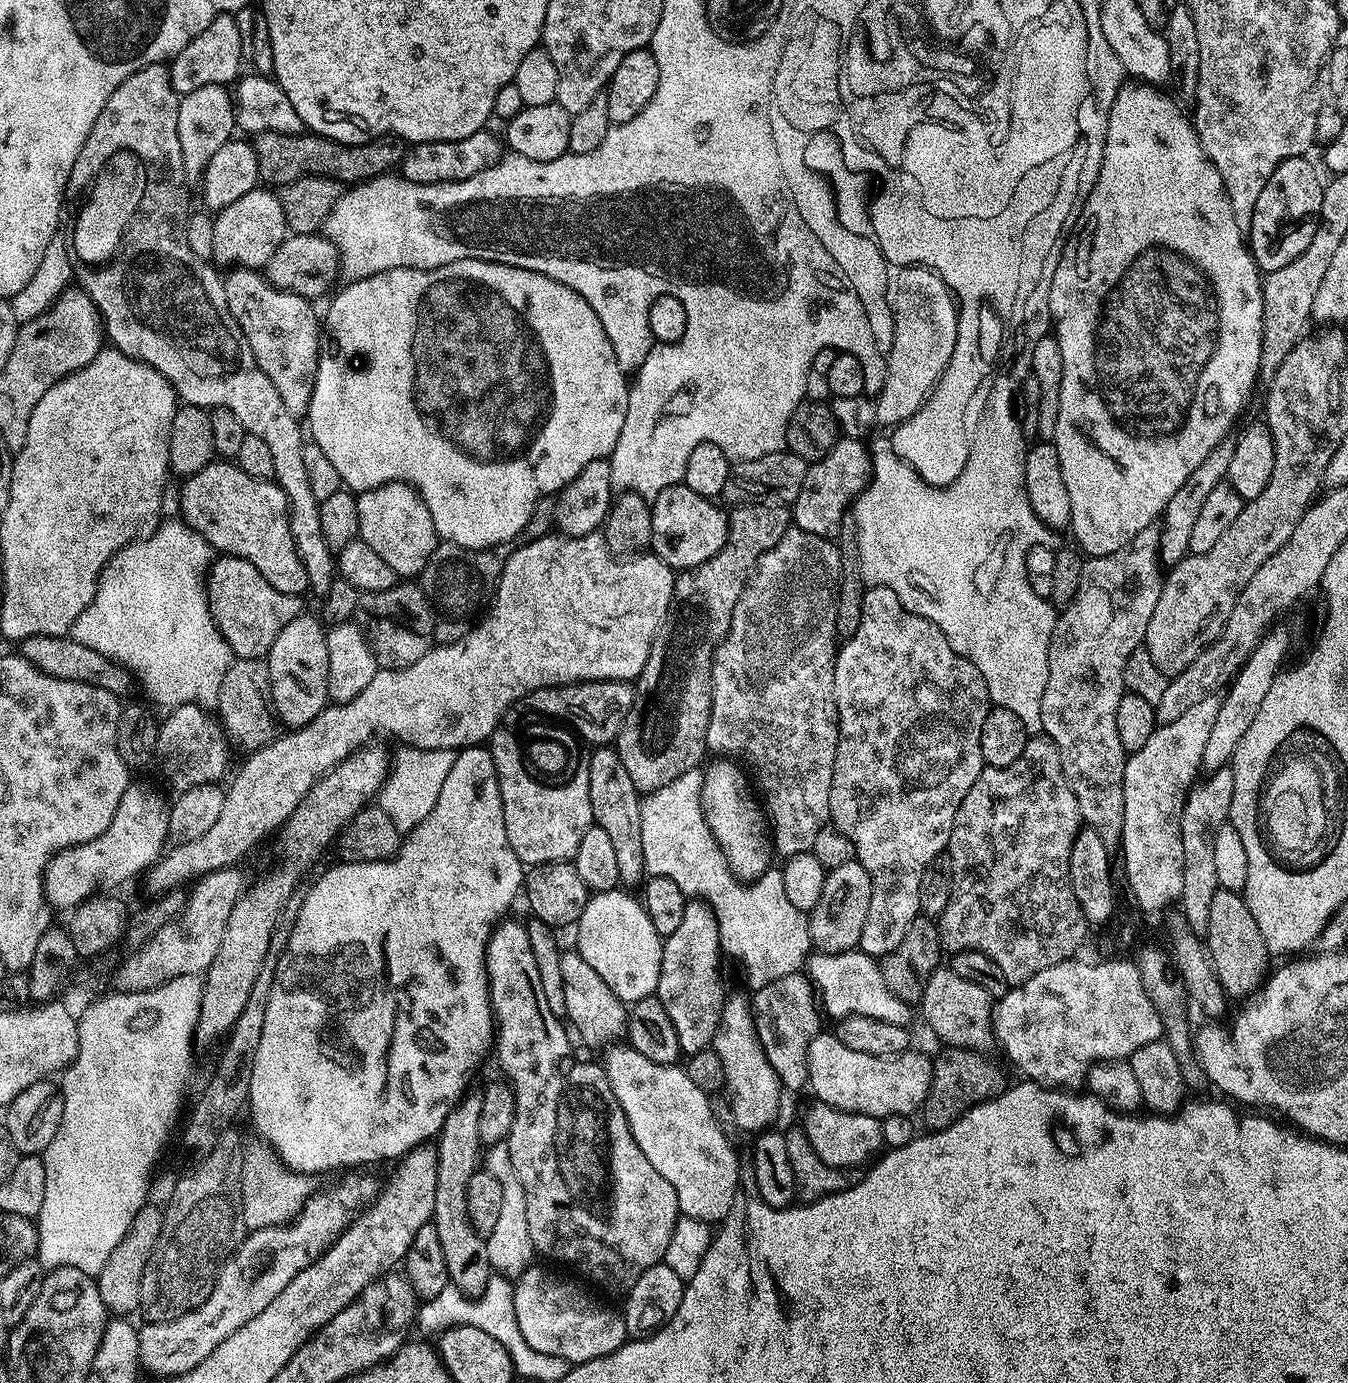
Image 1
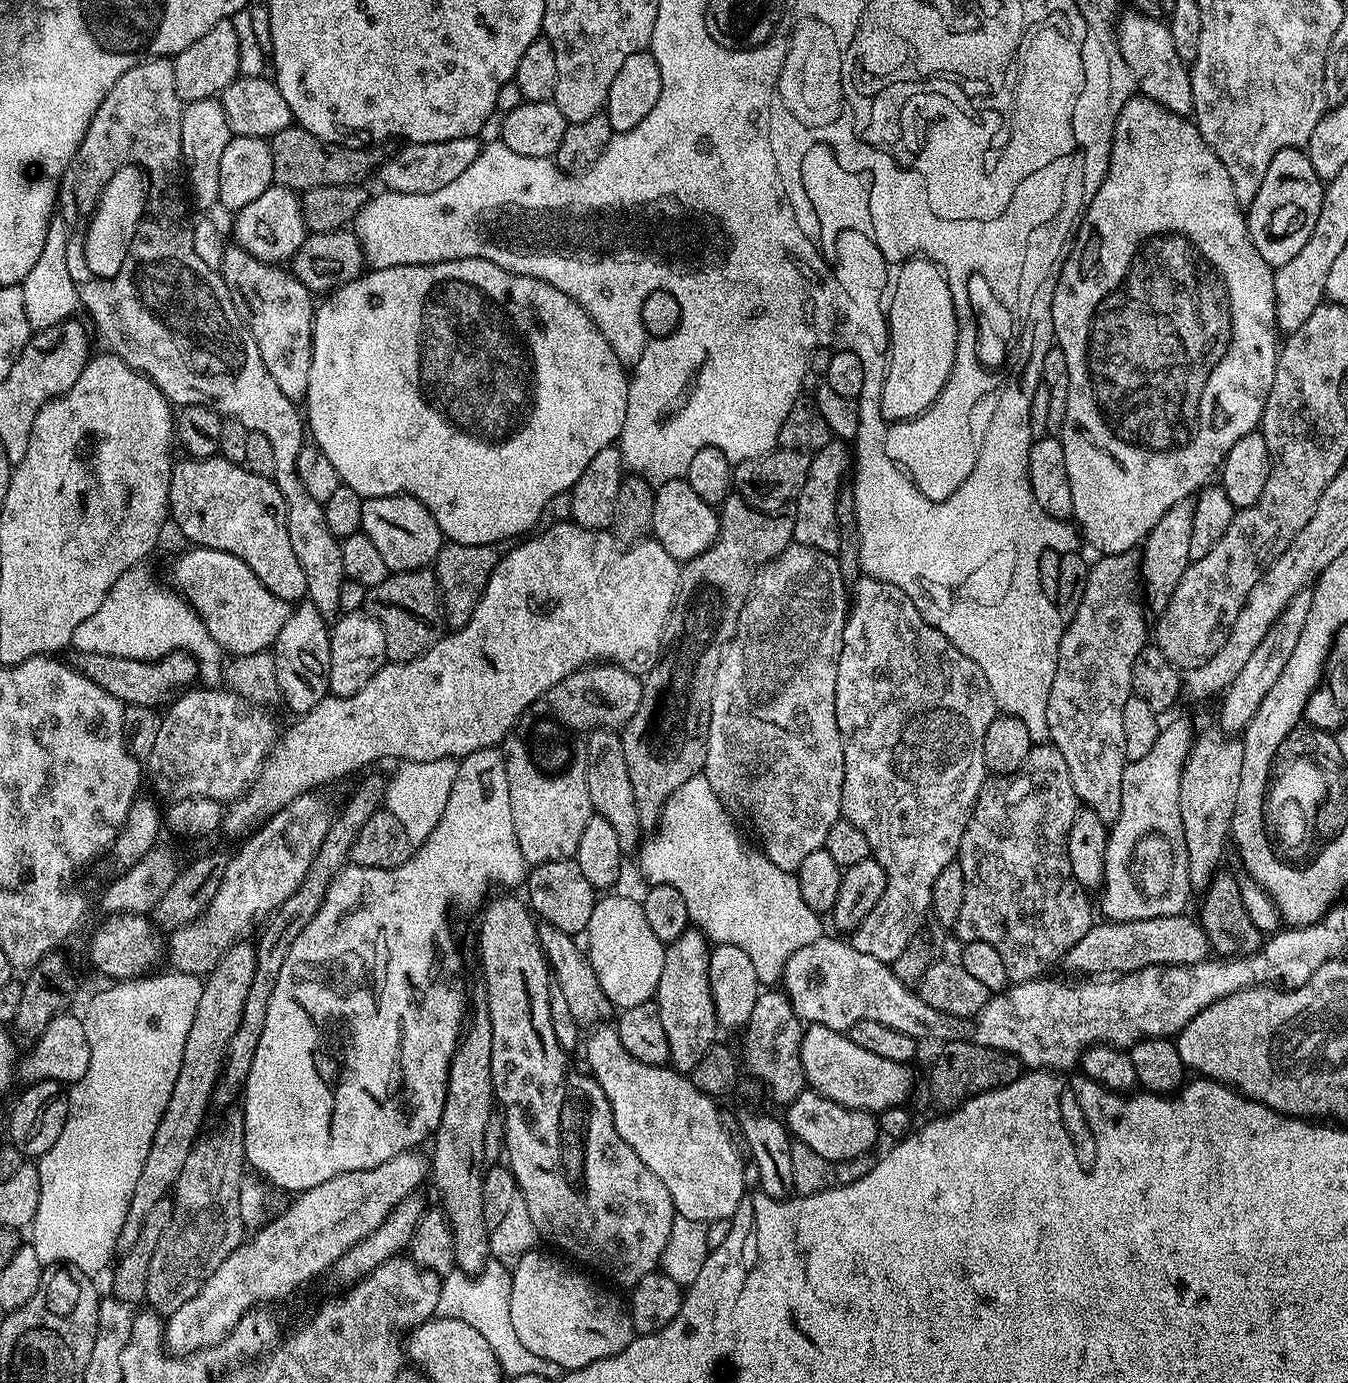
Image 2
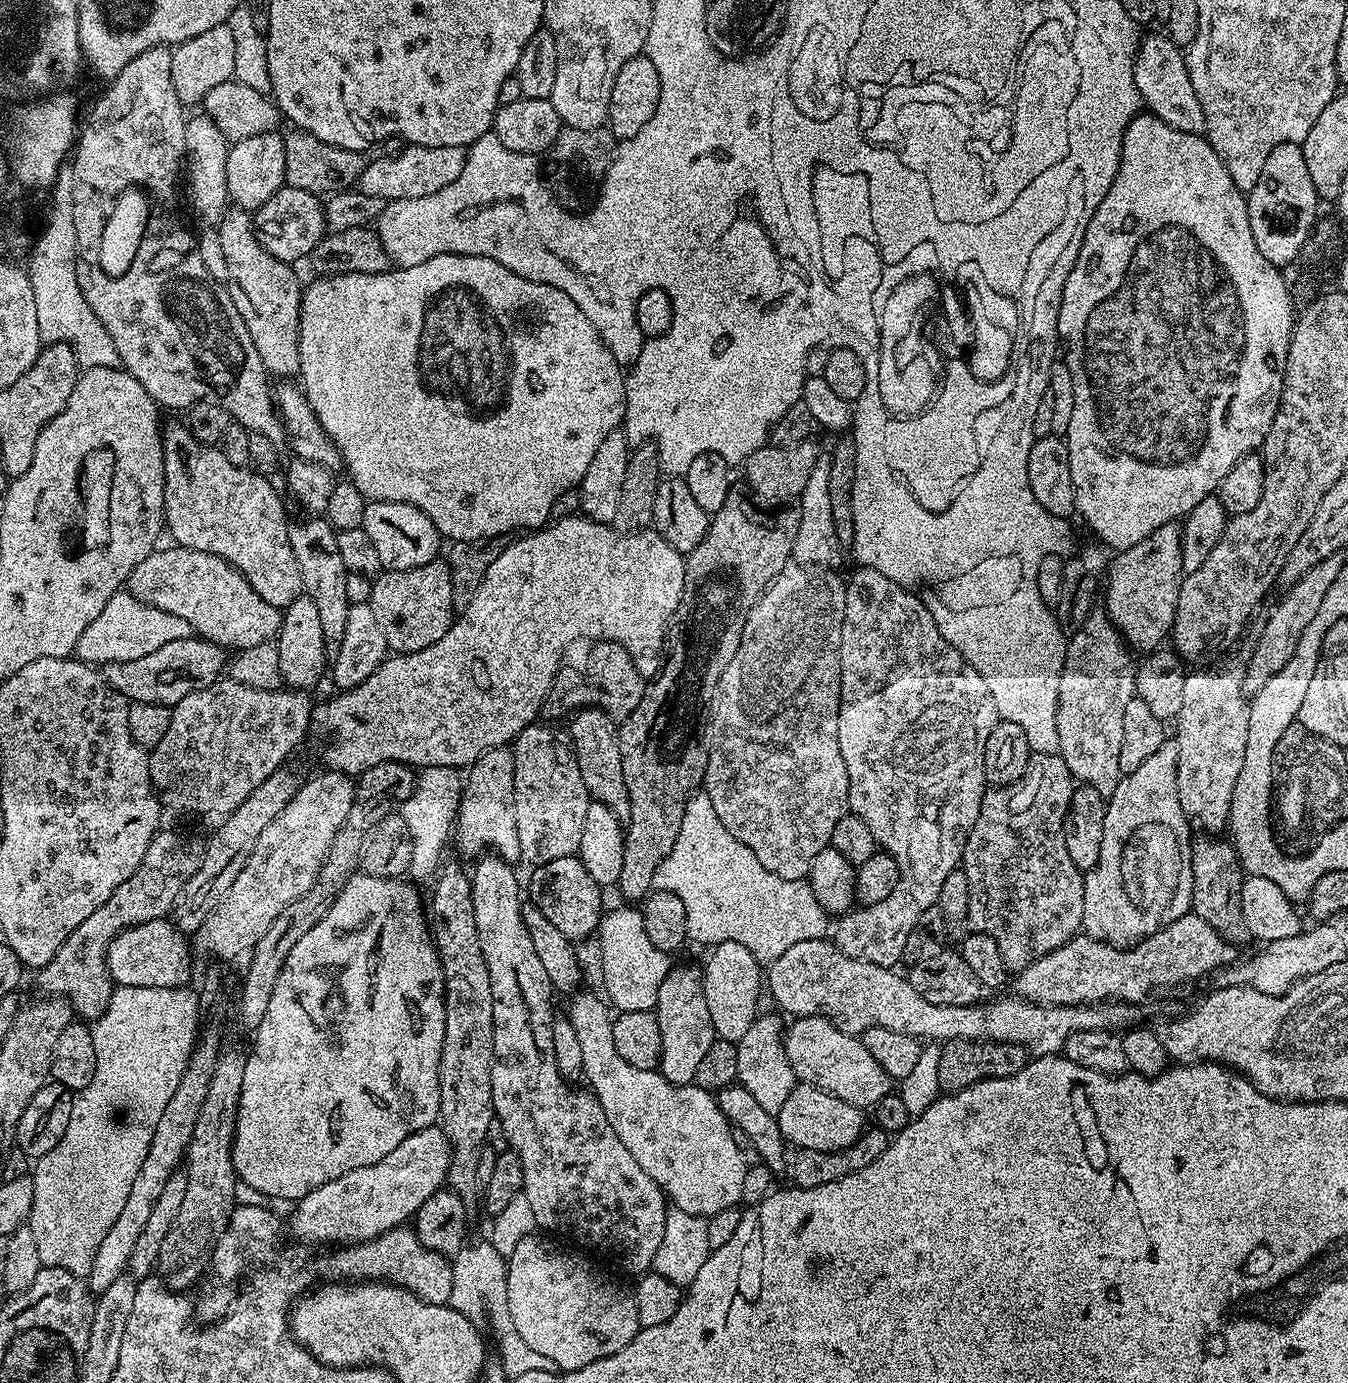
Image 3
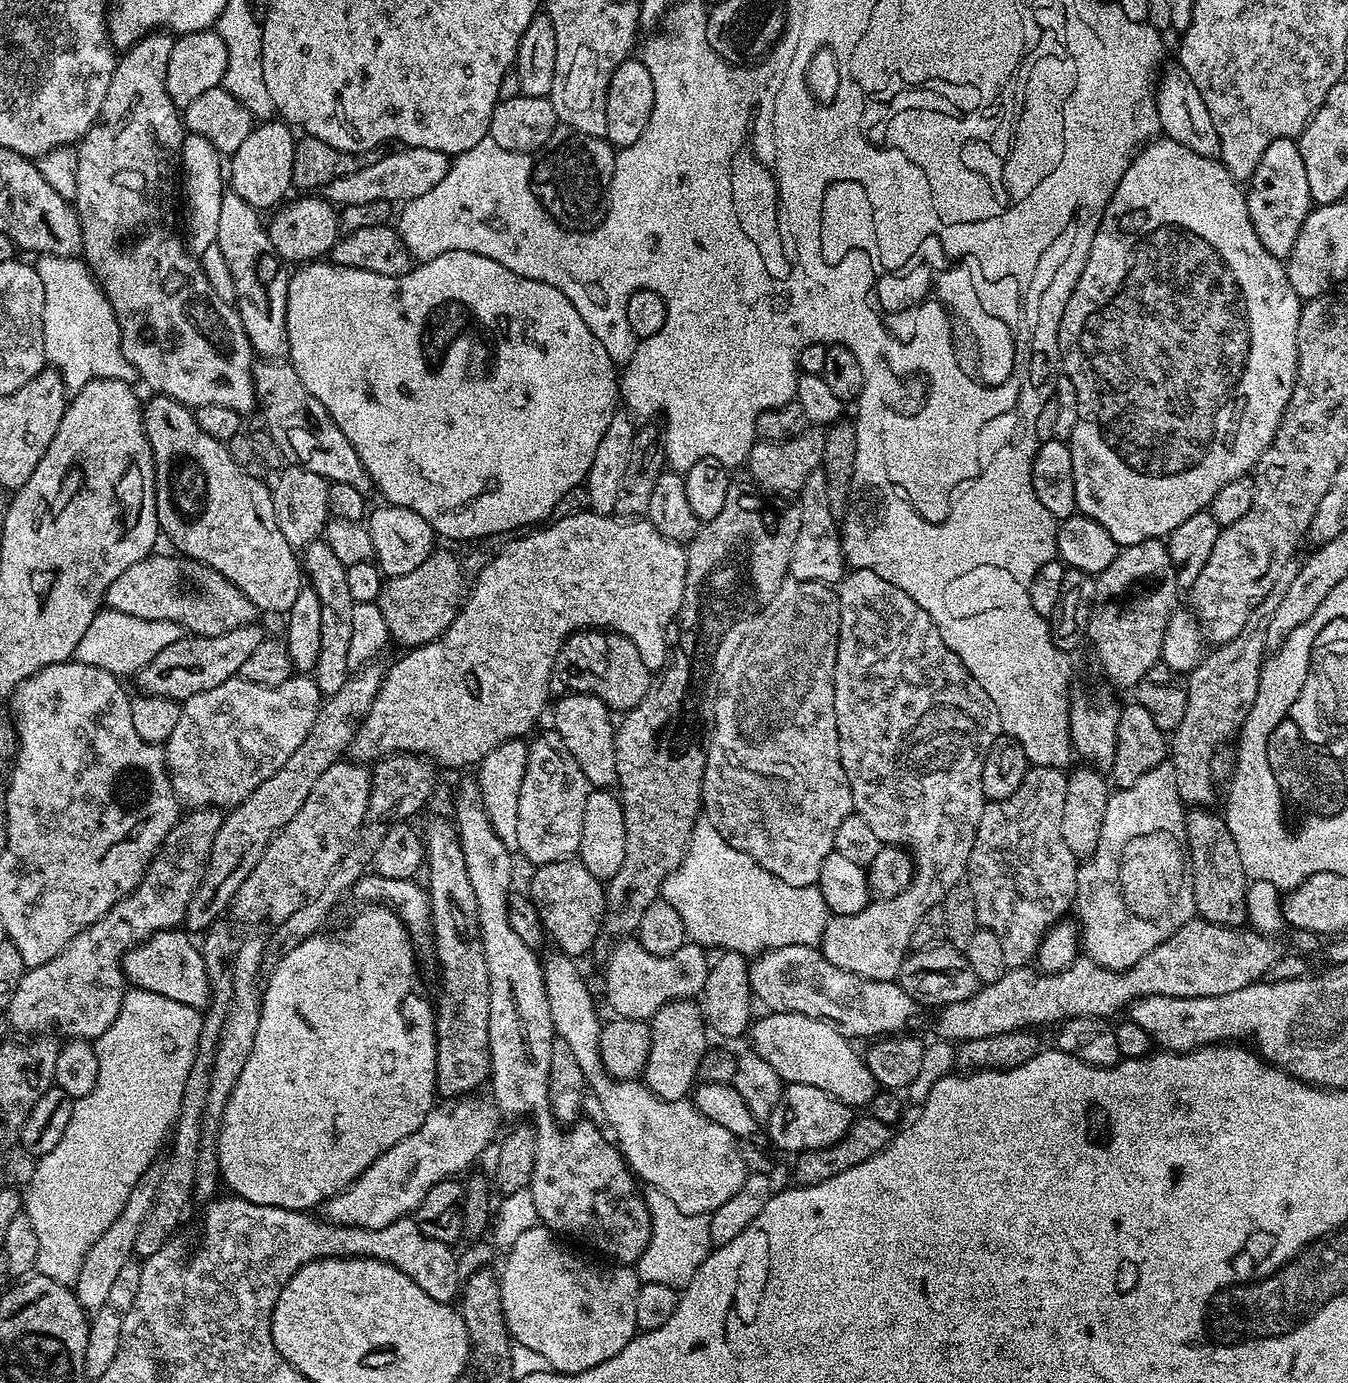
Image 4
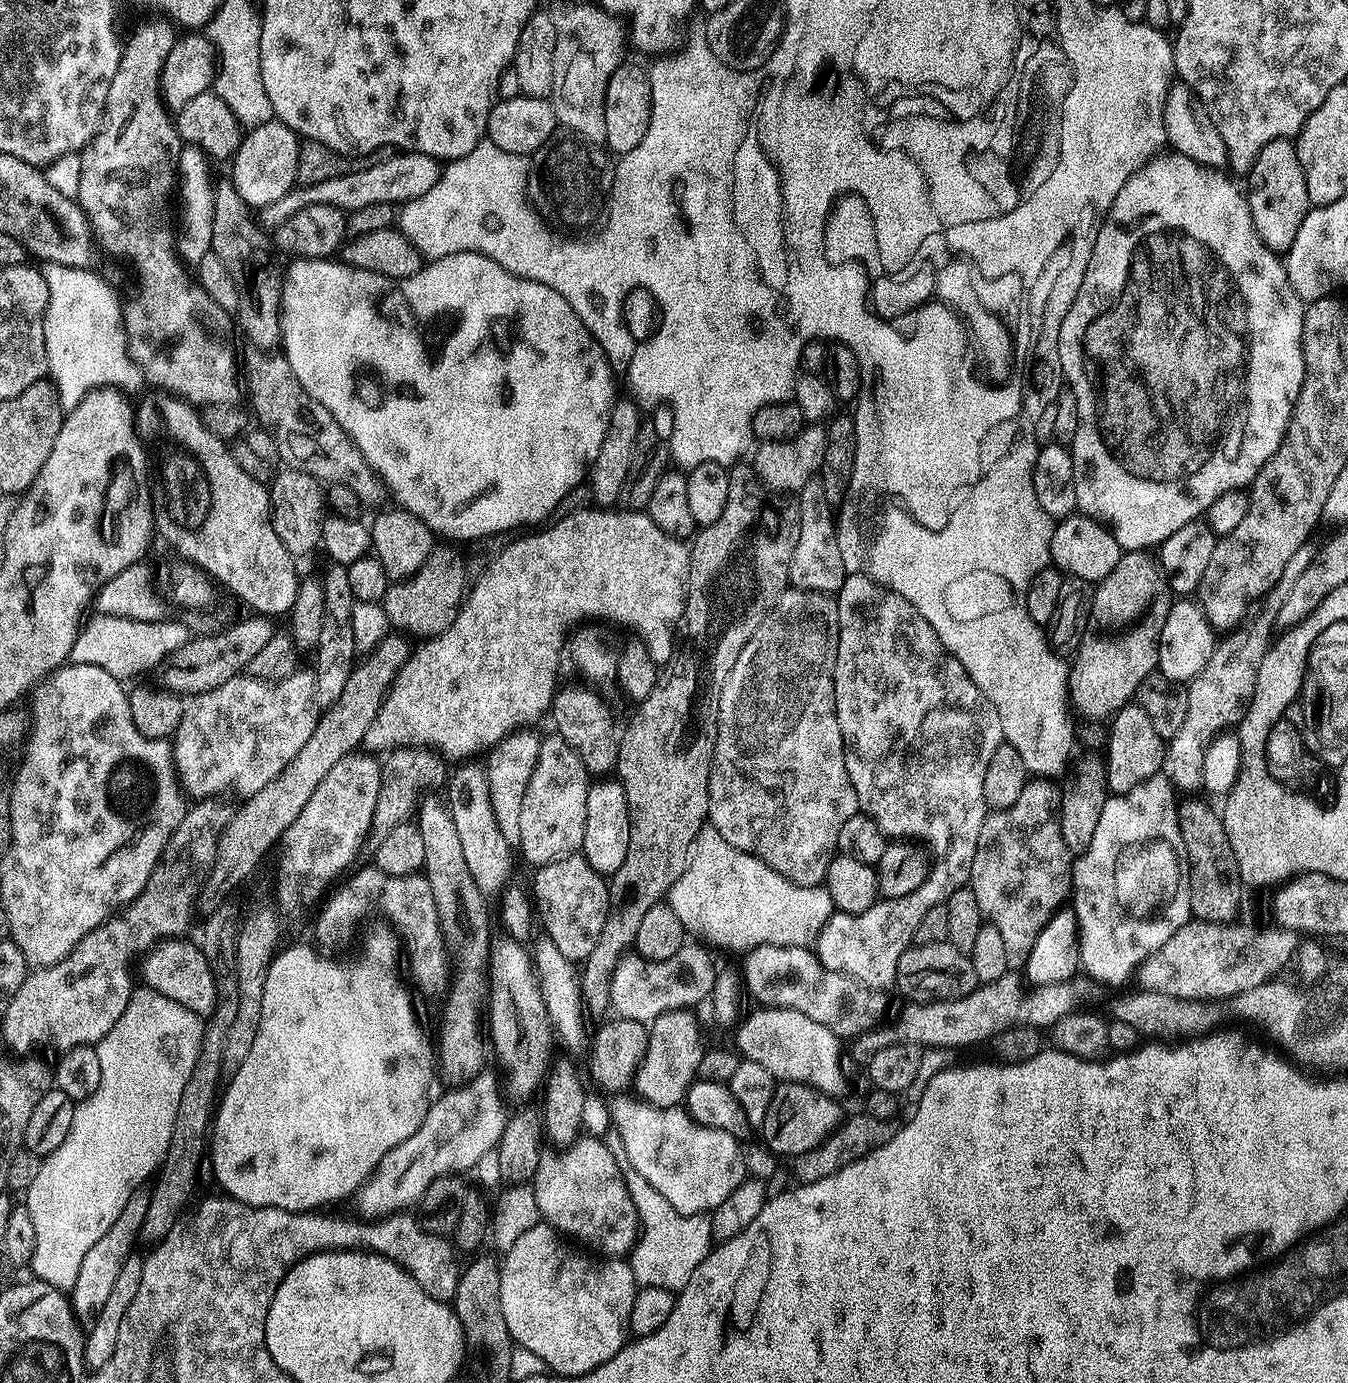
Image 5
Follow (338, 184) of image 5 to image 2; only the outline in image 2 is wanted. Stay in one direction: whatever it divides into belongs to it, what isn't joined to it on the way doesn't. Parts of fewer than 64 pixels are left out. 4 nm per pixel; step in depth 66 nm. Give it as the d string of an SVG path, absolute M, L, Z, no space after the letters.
M476 136L454 138L446 142L426 142L425 144L403 145L401 152L385 159L378 169L378 177L384 183L383 187L390 192L402 194L431 194L434 190L442 190L442 186L454 182L462 170L467 170L470 162L478 158L482 144Z

